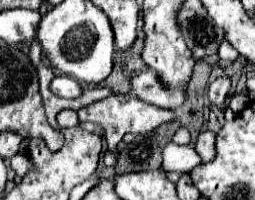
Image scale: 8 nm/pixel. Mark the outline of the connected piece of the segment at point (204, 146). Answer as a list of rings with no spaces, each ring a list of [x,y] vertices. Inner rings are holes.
[[[201,132],[195,142],[195,152],[201,156],[203,162],[209,162],[215,156],[215,134],[213,132]]]

